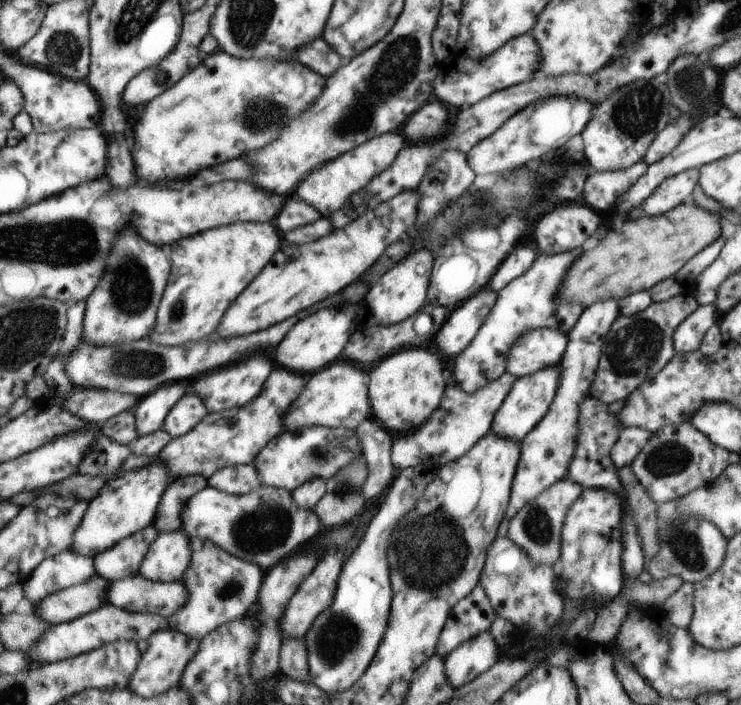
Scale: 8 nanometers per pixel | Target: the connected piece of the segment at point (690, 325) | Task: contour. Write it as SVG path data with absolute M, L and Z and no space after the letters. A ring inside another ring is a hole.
M713 304L698 305L689 317L675 327L671 335L674 352L685 354L697 351L705 331L718 324L719 317Z

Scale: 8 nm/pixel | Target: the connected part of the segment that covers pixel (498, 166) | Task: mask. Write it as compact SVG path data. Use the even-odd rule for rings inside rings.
M551 96L537 99L525 109L503 121L497 130L489 137L479 141L471 150L467 151L466 158L475 174L504 174L507 170L525 165L529 160L543 158L543 156L556 156L555 150L559 150L569 138L579 134L586 128L591 107L589 102L573 99L569 96Z

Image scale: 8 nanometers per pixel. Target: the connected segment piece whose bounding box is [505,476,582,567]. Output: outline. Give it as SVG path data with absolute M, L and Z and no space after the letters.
M567 476L563 477L561 481L554 482L549 489L522 506L523 514L519 514L519 518L509 520L507 536L505 537L515 543L515 546L526 551L531 562L556 567L560 555L562 524L569 507L579 498L581 491L582 486Z

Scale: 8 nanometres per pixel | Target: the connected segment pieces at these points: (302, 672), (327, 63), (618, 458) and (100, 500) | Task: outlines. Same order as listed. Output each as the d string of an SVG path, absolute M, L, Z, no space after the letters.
M297 639L282 641L281 650L279 650L279 662L281 662L281 654L283 654L283 664L279 664L278 668L283 670L285 676L295 678L295 681L300 683L311 683L303 641Z
M322 37L303 45L296 53L295 60L325 78L335 74L344 63L343 59L337 55L336 51L329 48Z
M637 427L621 429L618 432L617 440L611 445L608 457L611 459L615 470L630 466L643 445L650 438L647 431Z
M158 463L109 481L99 496L88 504L86 516L75 531L72 550L77 554L95 558L127 537L133 536L138 530L151 525L155 509L158 508L158 502L169 482L166 468Z

